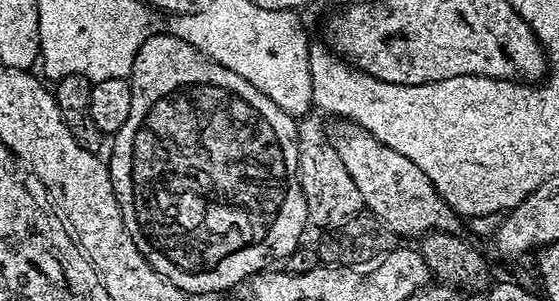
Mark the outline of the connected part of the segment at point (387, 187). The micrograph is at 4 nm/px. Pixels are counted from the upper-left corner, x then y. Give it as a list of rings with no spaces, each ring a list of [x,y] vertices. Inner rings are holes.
[[[341,121],[339,126],[340,134],[330,138],[330,145],[338,152],[342,164],[346,164],[346,172],[350,172],[350,180],[354,180],[367,213],[386,223],[397,236],[423,236],[433,230],[455,234],[461,229],[461,215],[455,214],[450,204],[442,200],[430,178],[412,160],[406,160],[406,156],[392,148],[386,148],[386,144],[360,126],[345,121]]]

